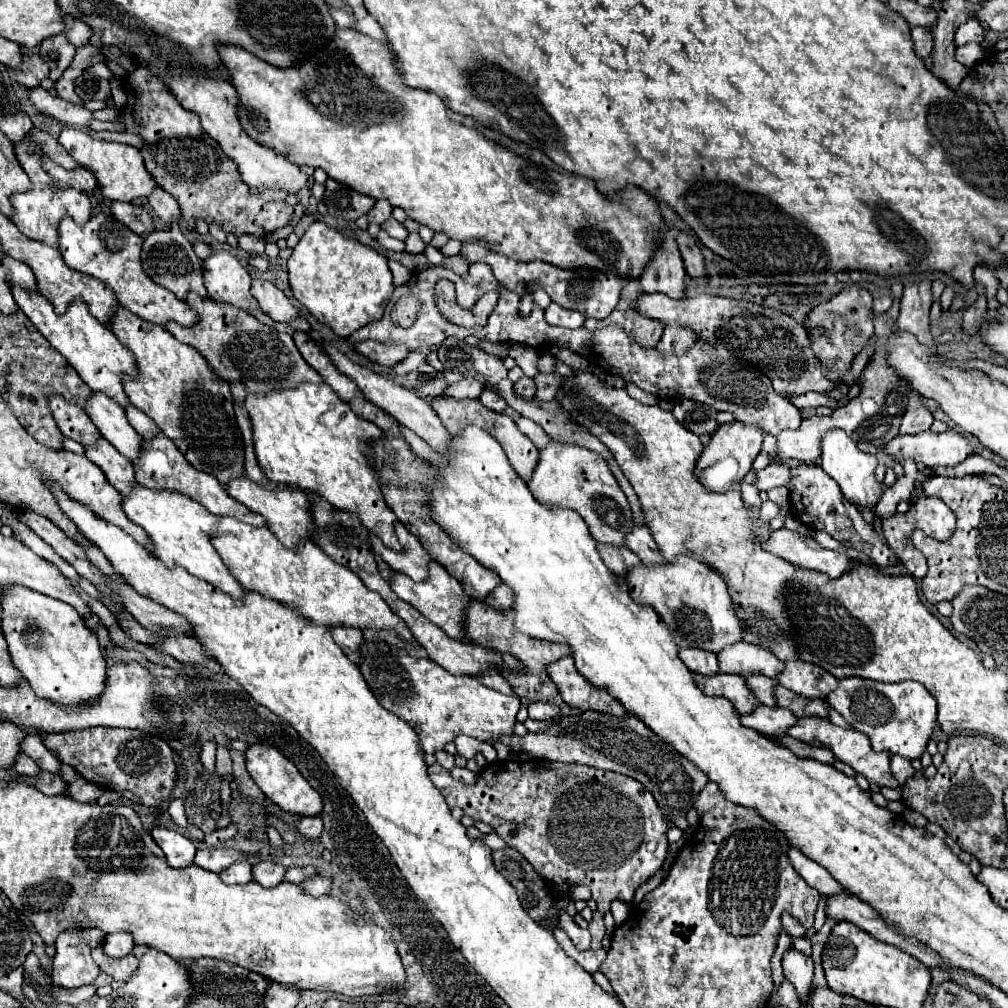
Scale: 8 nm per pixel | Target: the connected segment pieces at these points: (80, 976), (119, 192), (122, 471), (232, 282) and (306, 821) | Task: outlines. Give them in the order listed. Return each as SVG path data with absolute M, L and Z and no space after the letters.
M69 928L57 936L51 972L53 986L75 990L93 984L99 972L99 966L91 958L91 946L81 936L79 928Z
M63 126L59 134L59 144L83 166L91 168L95 172L95 178L99 180L101 192L111 198L111 200L123 200L131 202L137 196L149 196L151 190L155 188L155 180L151 180L141 152L133 146L127 144L117 144L117 142L105 142L105 140L95 140L87 132L71 126Z
M103 436L97 438L95 446L85 446L85 456L103 470L109 484L119 492L125 492L125 488L129 488L129 484L135 482L133 466L129 464L129 460L121 456Z
M211 248L211 254L203 258L203 280L209 298L217 302L231 302L243 310L257 308L253 296L249 294L251 276L247 268L225 248Z
M319 816L299 818L291 828L295 832L299 832L301 836L305 836L305 838L319 838L321 836L321 830L323 830L323 822L321 822Z

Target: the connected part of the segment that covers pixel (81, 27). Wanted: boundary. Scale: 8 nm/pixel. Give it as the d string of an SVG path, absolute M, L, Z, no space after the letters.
M65 16L65 34L71 42L75 42L75 46L81 46L81 44L87 44L93 30L89 24L85 24L83 20L77 20L77 18L71 18L71 16Z

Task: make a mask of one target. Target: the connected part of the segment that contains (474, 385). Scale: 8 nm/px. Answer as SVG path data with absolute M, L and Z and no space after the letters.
M463 378L461 382L455 382L451 386L447 386L447 390L443 394L455 398L455 400L463 400L463 398L479 398L479 394L483 392L485 384L479 382L477 378Z

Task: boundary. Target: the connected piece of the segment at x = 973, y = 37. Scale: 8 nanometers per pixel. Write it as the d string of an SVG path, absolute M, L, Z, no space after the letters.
M967 20L965 24L961 24L955 32L955 46L963 46L967 42L981 42L983 40L983 28L977 20Z

